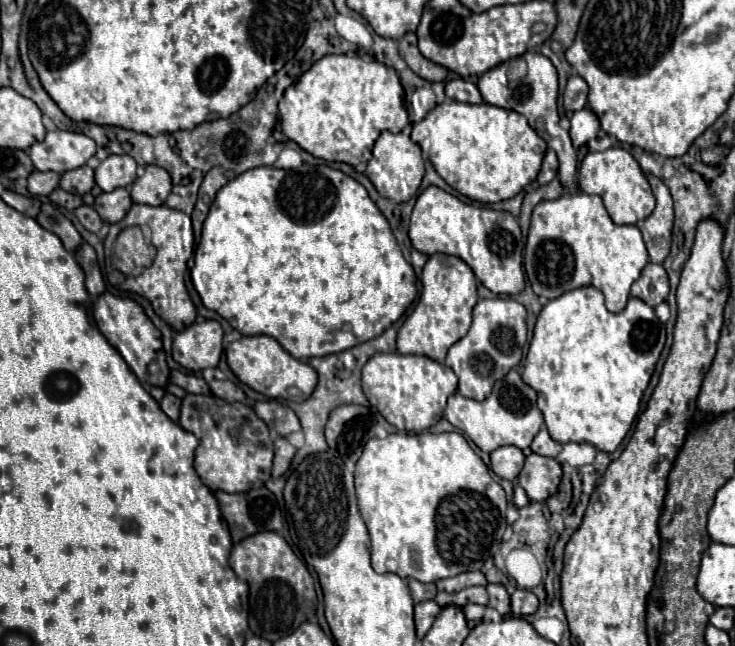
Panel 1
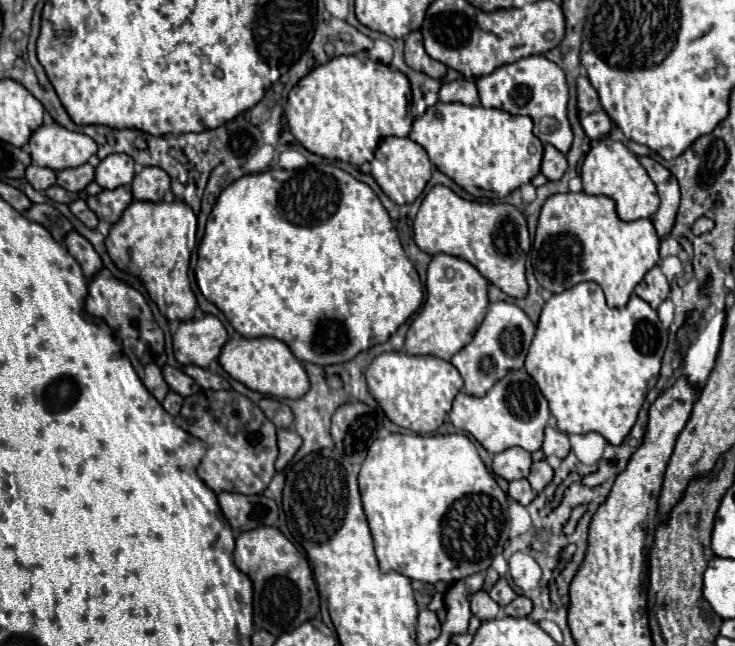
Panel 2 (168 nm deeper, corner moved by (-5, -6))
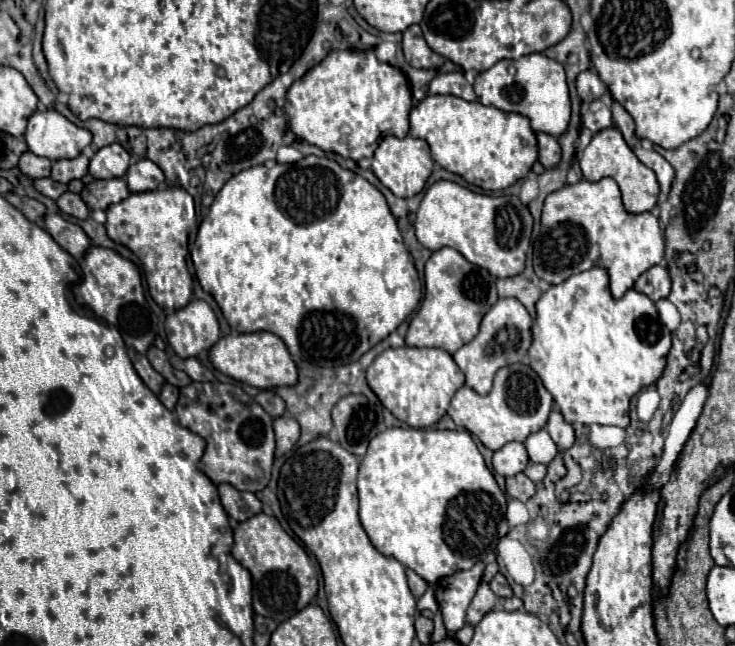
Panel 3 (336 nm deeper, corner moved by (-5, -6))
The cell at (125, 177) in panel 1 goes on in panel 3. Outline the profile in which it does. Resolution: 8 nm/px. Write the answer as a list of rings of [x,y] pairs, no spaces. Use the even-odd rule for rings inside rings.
[[[111,143],[101,147],[91,163],[89,163],[89,173],[95,179],[111,179],[111,177],[123,177],[129,167],[129,153],[119,145]]]

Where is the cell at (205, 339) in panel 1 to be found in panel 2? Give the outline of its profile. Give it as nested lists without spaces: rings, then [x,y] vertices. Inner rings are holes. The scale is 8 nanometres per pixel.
[[[205,315],[203,319],[183,321],[173,335],[175,359],[187,367],[209,367],[227,343],[227,331],[215,315]]]

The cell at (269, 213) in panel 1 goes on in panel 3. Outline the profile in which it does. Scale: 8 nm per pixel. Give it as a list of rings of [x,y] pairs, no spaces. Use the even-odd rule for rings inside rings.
[[[309,155],[291,165],[281,165],[281,163],[265,165],[263,163],[263,165],[255,165],[255,167],[249,167],[233,175],[223,185],[223,189],[215,195],[209,215],[199,225],[199,233],[191,249],[191,259],[193,259],[195,273],[197,273],[201,287],[213,295],[219,309],[223,311],[223,317],[231,325],[231,329],[239,333],[253,333],[253,331],[275,333],[277,337],[283,339],[283,343],[287,345],[289,353],[295,359],[309,361],[321,367],[339,367],[339,365],[355,363],[361,355],[365,355],[381,339],[393,333],[417,309],[419,299],[421,299],[421,281],[419,281],[417,269],[413,265],[409,251],[405,249],[401,231],[397,227],[397,219],[393,217],[387,205],[387,199],[367,179],[355,175],[353,171],[343,169],[337,161],[327,159],[327,157]]]

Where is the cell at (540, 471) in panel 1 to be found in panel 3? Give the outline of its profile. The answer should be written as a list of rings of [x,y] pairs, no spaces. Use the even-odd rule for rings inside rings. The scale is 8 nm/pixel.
[[[529,461],[529,465],[525,467],[525,471],[523,471],[531,481],[535,481],[535,483],[539,483],[539,481],[543,481],[543,477],[545,477],[545,473],[547,473],[547,465],[541,465],[541,463],[531,463]]]

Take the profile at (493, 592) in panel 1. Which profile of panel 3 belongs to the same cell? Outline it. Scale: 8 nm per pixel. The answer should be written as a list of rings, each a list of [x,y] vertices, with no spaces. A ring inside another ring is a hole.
[[[497,573],[497,575],[491,579],[489,585],[491,585],[491,591],[493,591],[495,595],[499,595],[499,597],[513,597],[511,587],[509,587],[507,579],[505,579],[501,573]]]

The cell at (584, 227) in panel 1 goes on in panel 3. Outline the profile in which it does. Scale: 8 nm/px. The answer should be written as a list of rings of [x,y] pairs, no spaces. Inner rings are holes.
[[[603,177],[599,181],[583,179],[547,195],[543,203],[541,235],[533,243],[533,267],[539,279],[557,285],[573,273],[601,265],[611,273],[611,293],[619,299],[633,287],[641,273],[661,263],[663,251],[665,241],[659,219],[653,213],[645,211],[641,215],[633,215],[625,211],[621,191],[611,177]],[[577,249],[583,251],[581,259],[575,259]],[[549,261],[553,261],[551,267]]]

